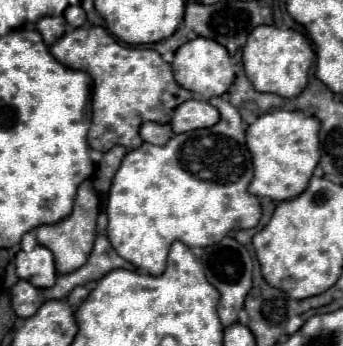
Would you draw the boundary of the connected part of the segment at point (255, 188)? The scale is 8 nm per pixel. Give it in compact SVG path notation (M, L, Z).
M276 110L258 116L258 120L246 130L246 146L252 154L254 164L254 180L248 186L250 194L260 198L266 196L276 202L300 196L306 190L320 160L319 130L318 118L304 116L302 112Z

